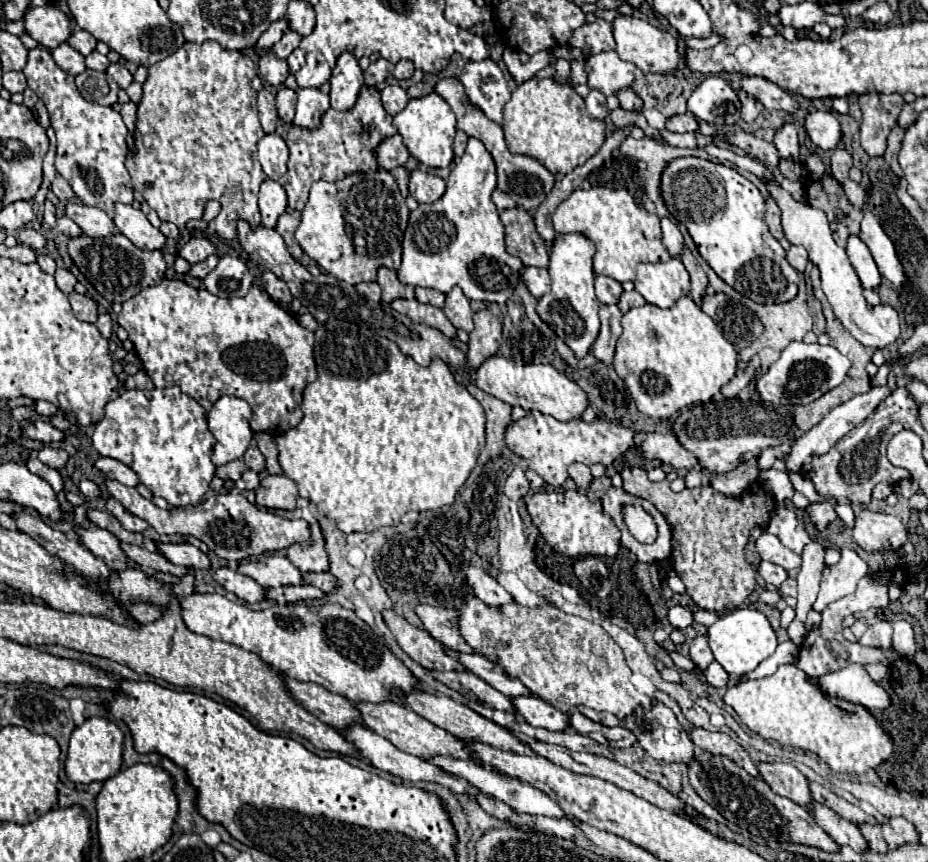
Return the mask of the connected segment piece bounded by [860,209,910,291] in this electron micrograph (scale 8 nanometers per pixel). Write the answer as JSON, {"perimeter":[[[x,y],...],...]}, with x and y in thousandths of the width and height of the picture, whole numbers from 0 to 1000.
{"perimeter":[[[935,242],[931,245],[927,277],[935,284],[940,298],[942,298],[946,312],[948,312],[948,319],[955,321],[966,335],[972,338],[981,328],[981,324],[974,317],[974,310],[968,300],[968,294],[963,289],[961,277],[955,273],[955,268],[946,259],[946,254]]]}

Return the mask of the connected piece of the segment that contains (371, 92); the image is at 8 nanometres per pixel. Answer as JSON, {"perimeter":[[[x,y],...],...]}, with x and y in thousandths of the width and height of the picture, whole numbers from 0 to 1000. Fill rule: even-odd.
{"perimeter":[[[397,99],[390,101],[386,117],[379,126],[353,126],[345,138],[345,147],[330,150],[315,145],[308,159],[308,168],[313,173],[310,198],[302,205],[302,215],[308,219],[310,226],[310,240],[325,245],[332,233],[332,222],[343,208],[362,212],[379,201],[407,198],[409,194],[405,189],[405,171],[422,157],[427,157],[422,133],[416,131],[416,126],[412,124],[409,106]]]}

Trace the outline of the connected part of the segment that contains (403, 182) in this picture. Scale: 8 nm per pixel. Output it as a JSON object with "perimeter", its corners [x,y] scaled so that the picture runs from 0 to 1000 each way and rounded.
{"perimeter":[[[433,191],[433,194],[425,194],[425,196],[420,196],[420,203],[429,210],[429,217],[431,217],[431,224],[435,226],[435,229],[440,229],[440,196]]]}

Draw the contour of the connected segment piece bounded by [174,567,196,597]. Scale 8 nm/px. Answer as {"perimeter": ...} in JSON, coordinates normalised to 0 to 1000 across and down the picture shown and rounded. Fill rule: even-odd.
{"perimeter":[[[203,658],[203,665],[194,672],[192,679],[188,679],[188,690],[205,690],[209,686],[209,665],[211,660],[209,658]]]}

